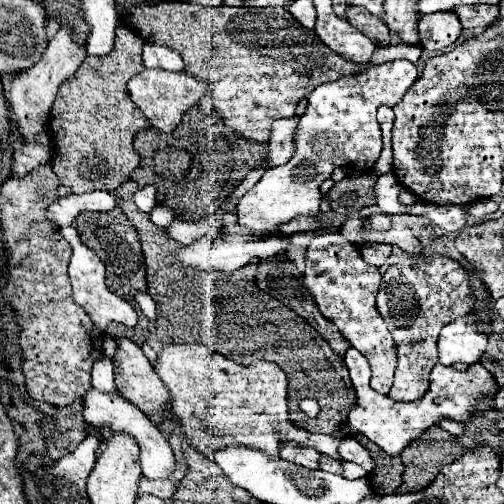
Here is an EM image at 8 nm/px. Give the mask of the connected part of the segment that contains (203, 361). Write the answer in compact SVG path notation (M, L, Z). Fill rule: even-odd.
M165 344L161 348L161 352L157 354L157 362L155 362L155 372L157 376L163 380L163 384L169 388L169 416L157 424L157 428L165 434L167 442L173 448L175 454L175 470L171 472L169 480L177 482L187 474L187 460L183 456L183 446L193 446L195 450L199 450L205 456L213 456L213 452L217 452L217 448L227 448L233 444L245 444L247 448L257 448L259 452L265 452L265 456L269 456L271 460L277 460L279 456L279 448L281 448L281 438L287 438L289 442L293 442L293 446L299 448L317 448L319 452L339 460L343 464L343 476L347 478L361 478L365 476L363 470L359 470L357 464L353 462L345 462L339 458L339 438L327 436L327 434L313 434L305 428L299 428L297 424L293 424L293 428L289 428L289 414L287 414L287 378L285 372L273 364L273 362L253 362L249 366L237 364L229 358L225 358L219 352L209 350L203 344ZM173 424L179 426L177 432L173 432Z

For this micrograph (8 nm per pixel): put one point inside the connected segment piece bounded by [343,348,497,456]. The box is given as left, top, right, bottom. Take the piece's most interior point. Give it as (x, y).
(392, 425)

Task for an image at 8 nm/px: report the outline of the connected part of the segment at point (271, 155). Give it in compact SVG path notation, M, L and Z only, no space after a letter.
M289 118L289 120L279 120L273 124L269 142L267 142L267 154L265 154L265 162L271 166L279 166L289 162L291 154L293 154L293 132L297 126L297 118Z

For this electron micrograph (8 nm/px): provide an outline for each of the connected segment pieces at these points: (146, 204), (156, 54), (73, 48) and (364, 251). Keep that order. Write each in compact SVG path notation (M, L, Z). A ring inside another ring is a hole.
M145 186L133 194L133 202L141 212L149 212L155 206L155 194L157 190L153 186Z
M145 44L141 58L143 58L145 68L163 68L163 70L181 70L183 68L181 56L167 46Z
M63 26L63 28L59 28L57 36L49 42L41 62L37 62L33 68L27 68L25 72L19 72L19 74L13 76L5 96L7 96L9 104L11 104L13 120L15 120L17 132L21 134L23 142L25 140L33 142L43 132L45 122L47 122L49 112L51 112L51 106L53 106L53 100L57 96L59 84L73 76L73 72L77 70L77 66L83 62L85 56L87 56L87 52L85 52L83 46L75 44L75 40L71 36L71 28Z
M371 244L361 248L361 256L365 258L365 262L369 262L371 266L383 266L385 258L391 254L391 246L389 244Z

